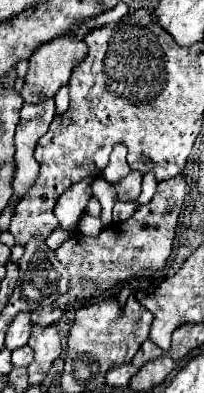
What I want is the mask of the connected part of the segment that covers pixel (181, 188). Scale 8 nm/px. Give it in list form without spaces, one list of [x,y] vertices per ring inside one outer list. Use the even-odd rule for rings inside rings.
[[[175,176],[171,180],[159,182],[153,200],[137,208],[137,214],[131,216],[129,220],[109,226],[97,238],[89,238],[83,234],[73,234],[71,238],[67,238],[55,254],[57,260],[71,274],[69,292],[63,294],[53,306],[31,312],[31,322],[37,326],[53,326],[71,306],[87,304],[99,298],[117,282],[127,282],[135,278],[141,270],[161,270],[171,254],[175,226],[183,200],[185,200],[185,180],[183,176]]]

